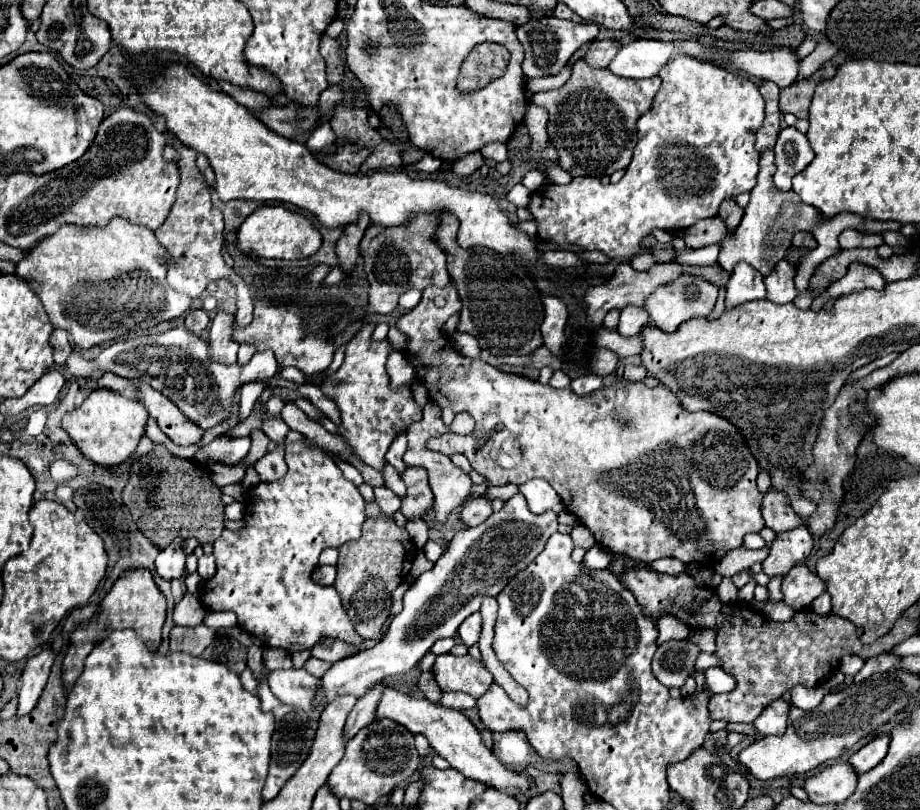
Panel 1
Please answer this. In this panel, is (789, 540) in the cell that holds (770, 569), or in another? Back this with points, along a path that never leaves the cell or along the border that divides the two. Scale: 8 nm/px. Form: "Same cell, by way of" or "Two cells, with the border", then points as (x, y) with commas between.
Same cell, by way of (782, 556)

